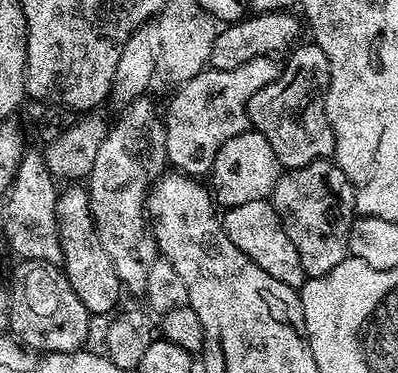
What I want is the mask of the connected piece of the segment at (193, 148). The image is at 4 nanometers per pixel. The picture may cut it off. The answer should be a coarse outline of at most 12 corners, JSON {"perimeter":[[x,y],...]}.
{"perimeter":[[274,57],[207,67],[164,109],[166,159],[195,179],[251,128]]}

